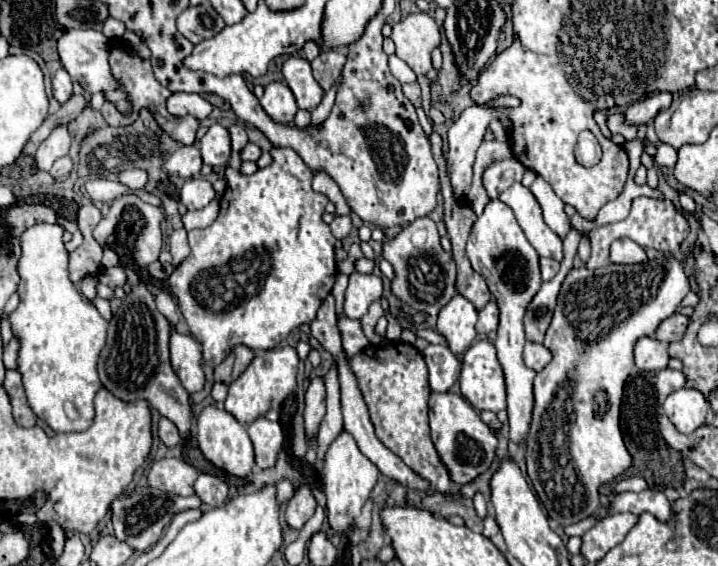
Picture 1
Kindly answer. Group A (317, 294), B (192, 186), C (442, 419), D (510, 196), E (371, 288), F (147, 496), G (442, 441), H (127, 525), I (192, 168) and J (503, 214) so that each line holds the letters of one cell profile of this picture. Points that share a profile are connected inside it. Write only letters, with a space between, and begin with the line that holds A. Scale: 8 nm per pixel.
A
B
C G
D
E
F H
I
J

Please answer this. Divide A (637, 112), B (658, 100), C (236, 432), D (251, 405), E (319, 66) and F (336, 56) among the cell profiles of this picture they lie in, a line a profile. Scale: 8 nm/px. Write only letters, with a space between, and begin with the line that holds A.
A B
C
D
E F

